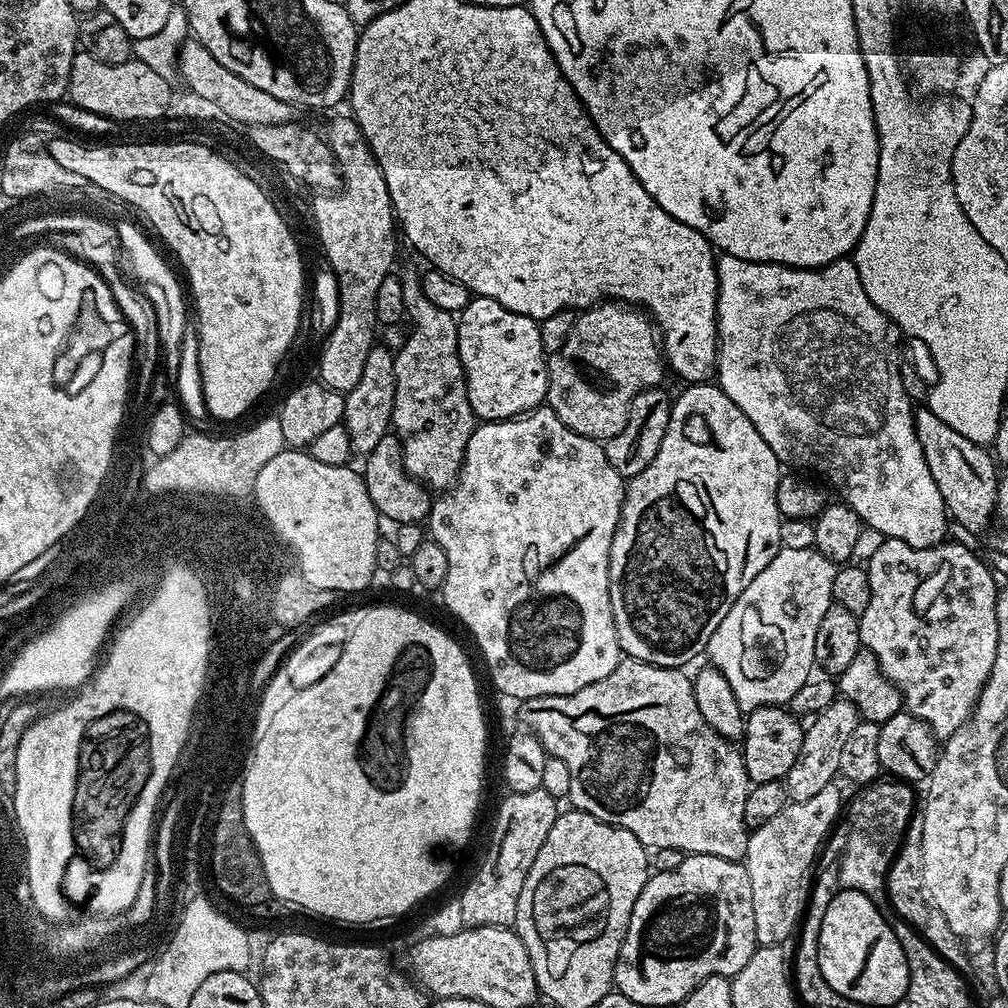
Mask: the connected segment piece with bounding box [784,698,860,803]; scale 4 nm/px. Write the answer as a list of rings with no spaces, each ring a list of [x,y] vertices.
[[[843,698],[833,700],[830,706],[822,709],[809,721],[811,724],[805,727],[802,749],[799,750],[794,766],[790,766],[788,775],[784,779],[789,801],[796,803],[814,798],[814,794],[818,794],[835,781],[834,776],[839,775],[841,771],[843,744],[847,743],[850,732],[859,721],[859,708]]]

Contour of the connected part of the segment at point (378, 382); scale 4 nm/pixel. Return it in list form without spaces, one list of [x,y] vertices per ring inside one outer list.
[[[382,344],[373,345],[366,356],[366,363],[357,385],[345,393],[342,423],[350,434],[353,453],[357,455],[367,456],[371,453],[374,447],[378,446],[381,438],[391,429],[394,404],[394,360],[395,355],[389,347]]]

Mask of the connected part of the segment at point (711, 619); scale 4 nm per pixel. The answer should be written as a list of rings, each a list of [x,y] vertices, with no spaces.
[[[692,382],[680,397],[672,400],[672,413],[666,426],[666,434],[660,443],[658,454],[647,466],[627,481],[624,489],[624,501],[620,511],[620,521],[614,530],[614,538],[610,542],[610,558],[608,559],[608,581],[610,582],[610,606],[614,614],[614,626],[618,634],[621,653],[625,657],[641,660],[663,668],[683,669],[684,664],[691,662],[695,656],[703,657],[708,647],[708,640],[718,630],[722,618],[730,610],[732,603],[737,600],[753,578],[762,574],[781,547],[780,523],[782,517],[776,505],[777,482],[782,475],[782,465],[779,458],[766,446],[762,434],[754,430],[754,422],[730,402],[730,398],[722,389],[712,382]]]

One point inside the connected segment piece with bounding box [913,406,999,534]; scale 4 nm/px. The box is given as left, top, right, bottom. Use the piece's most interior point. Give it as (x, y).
(964, 471)

